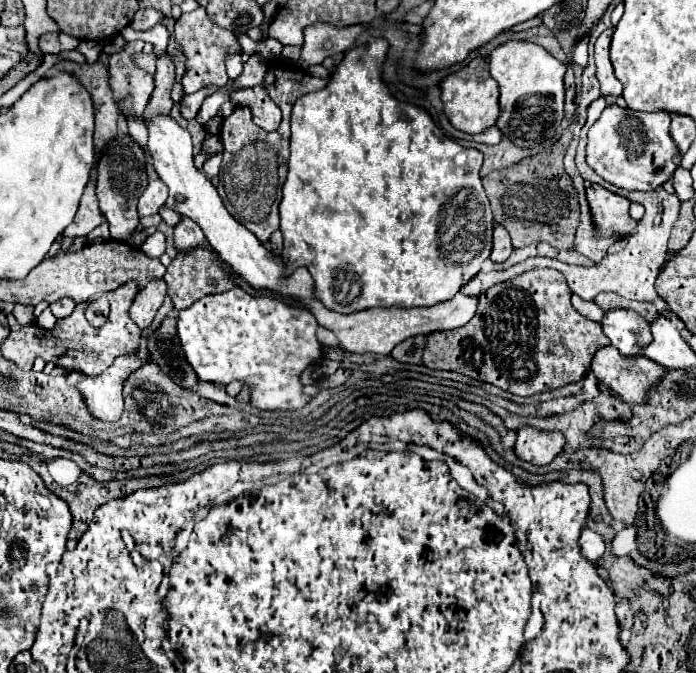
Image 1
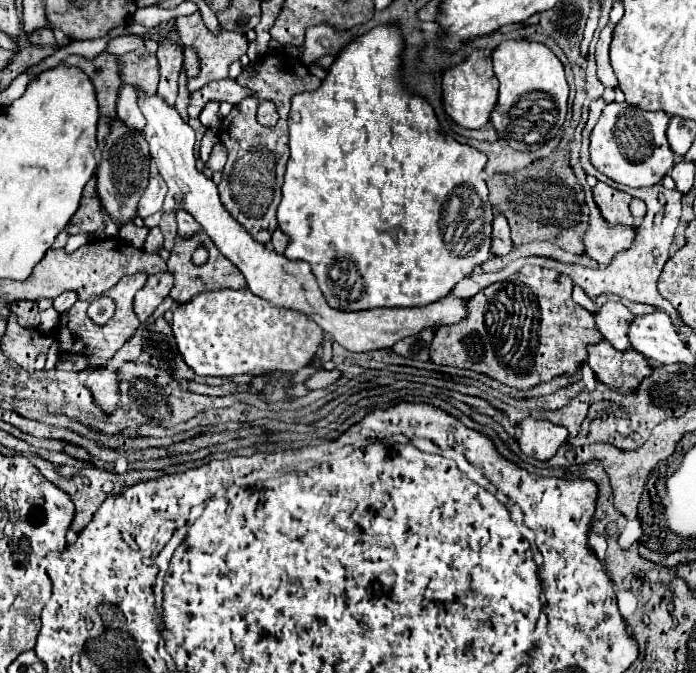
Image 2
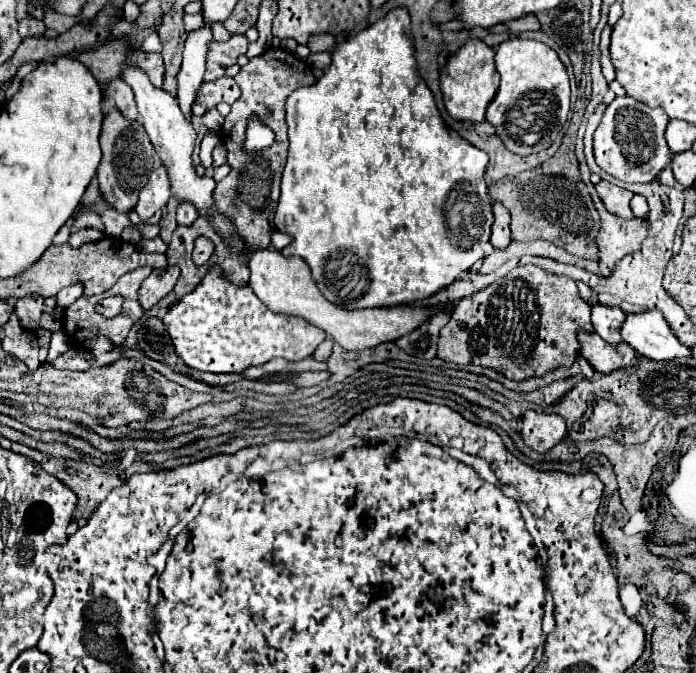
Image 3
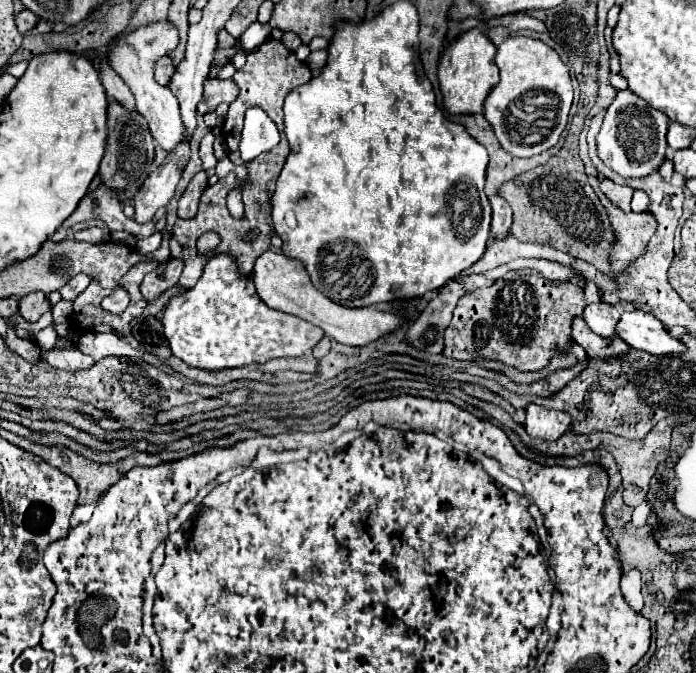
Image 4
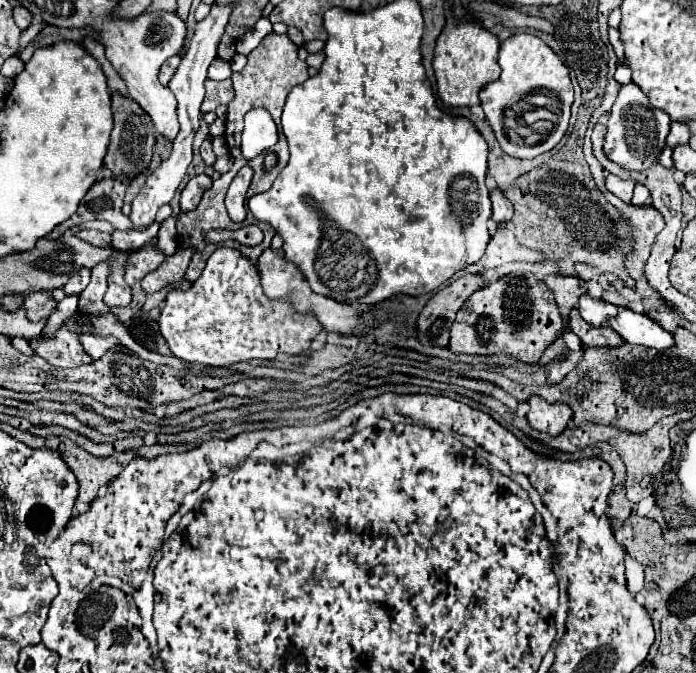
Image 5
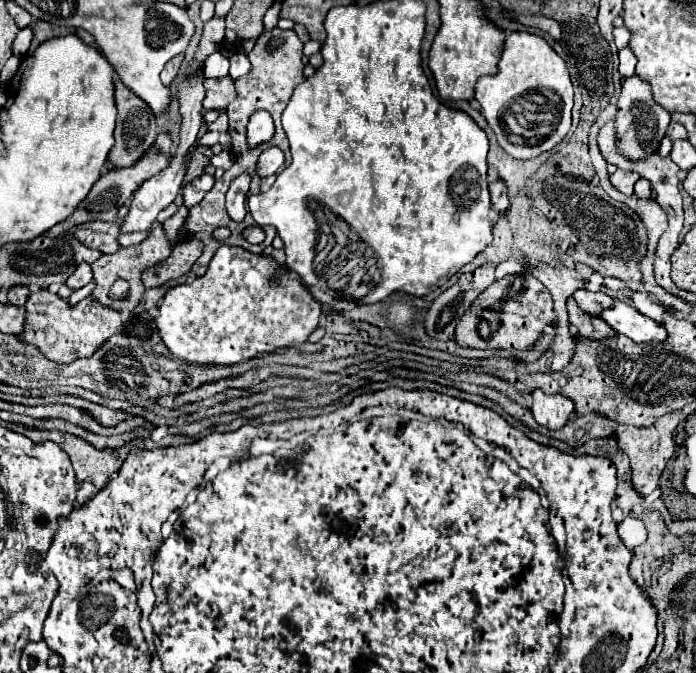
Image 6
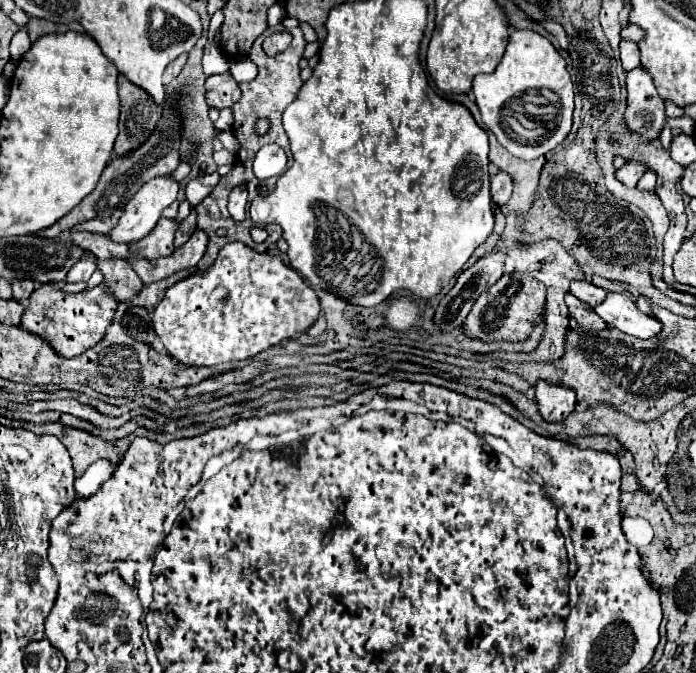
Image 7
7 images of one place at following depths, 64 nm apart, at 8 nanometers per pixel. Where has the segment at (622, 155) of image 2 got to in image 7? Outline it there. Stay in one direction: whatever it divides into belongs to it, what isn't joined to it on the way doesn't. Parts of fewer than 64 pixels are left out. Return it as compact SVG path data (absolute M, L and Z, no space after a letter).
M640 66L626 76L626 112L624 124L632 134L640 136L642 144L656 140L666 124L664 102L660 100L652 78Z

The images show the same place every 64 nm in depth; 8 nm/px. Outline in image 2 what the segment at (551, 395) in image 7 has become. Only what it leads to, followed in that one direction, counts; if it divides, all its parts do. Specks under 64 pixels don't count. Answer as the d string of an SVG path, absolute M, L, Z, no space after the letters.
M526 418L520 422L520 450L536 460L550 460L558 448L566 442L568 430L562 426L556 426L548 420L534 420Z

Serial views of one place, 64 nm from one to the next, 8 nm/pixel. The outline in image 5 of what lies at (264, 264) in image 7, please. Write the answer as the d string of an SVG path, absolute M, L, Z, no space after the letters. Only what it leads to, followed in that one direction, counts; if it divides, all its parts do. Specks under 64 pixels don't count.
M224 246L208 258L202 276L192 286L168 292L158 324L176 358L218 368L254 358L272 360L278 354L300 356L310 350L310 342L322 330L314 316L298 314L284 300L268 300L260 286L258 266Z

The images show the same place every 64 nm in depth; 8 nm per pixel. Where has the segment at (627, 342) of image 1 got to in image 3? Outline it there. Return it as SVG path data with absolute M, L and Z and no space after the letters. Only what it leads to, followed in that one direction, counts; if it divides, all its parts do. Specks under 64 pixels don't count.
M602 304L592 306L594 332L610 344L622 342L620 328L622 328L624 320L626 320L626 312L620 306L602 306Z

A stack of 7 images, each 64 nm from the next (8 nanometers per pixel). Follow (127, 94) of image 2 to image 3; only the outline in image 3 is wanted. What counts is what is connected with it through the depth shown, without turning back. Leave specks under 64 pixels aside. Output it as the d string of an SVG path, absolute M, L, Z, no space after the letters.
M116 78L114 82L110 82L104 88L104 94L114 100L114 106L122 112L122 116L126 116L128 120L140 122L140 114L136 110L136 102L134 102L134 92L122 78Z

